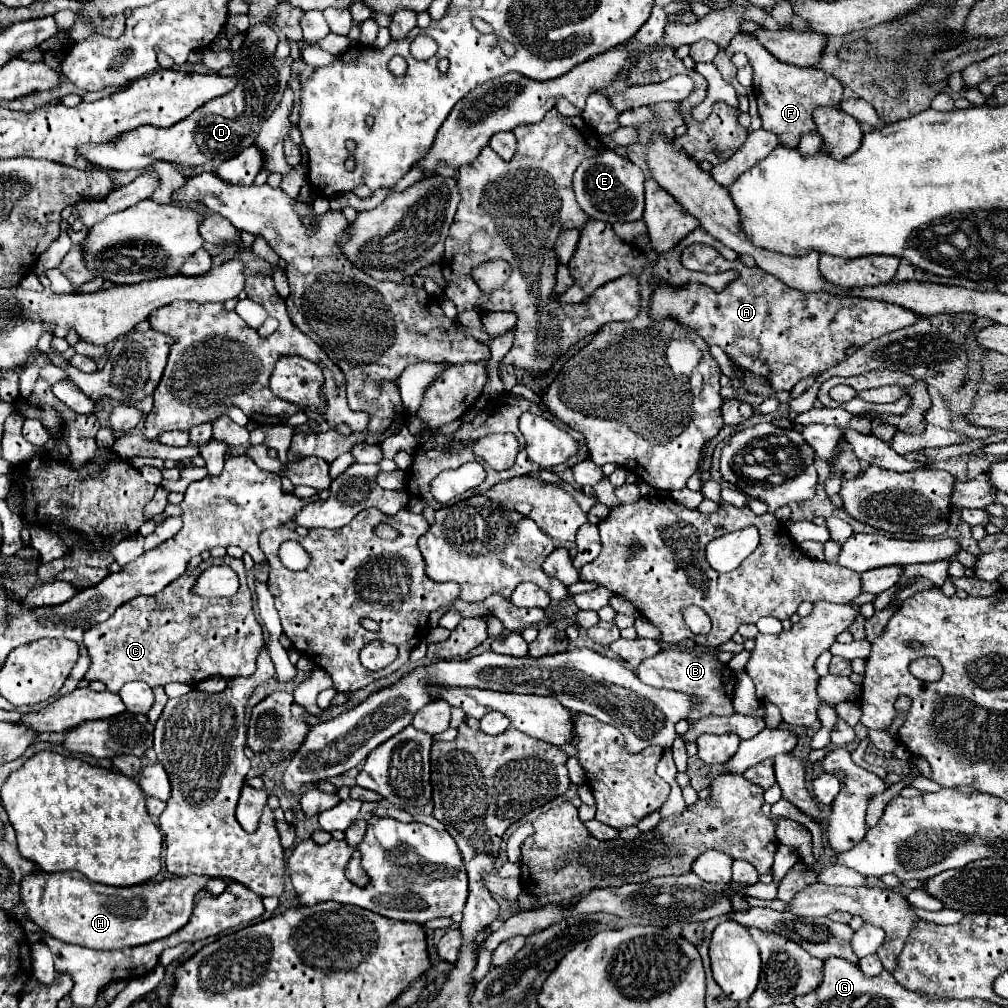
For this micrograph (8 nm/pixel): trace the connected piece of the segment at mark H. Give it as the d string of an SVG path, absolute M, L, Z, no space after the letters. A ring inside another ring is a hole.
M78 872L30 874L22 880L20 896L28 908L28 918L46 934L96 950L120 950L126 946L142 946L158 938L166 938L186 926L192 918L194 896L206 886L206 876L164 878L130 888L112 888L86 880Z

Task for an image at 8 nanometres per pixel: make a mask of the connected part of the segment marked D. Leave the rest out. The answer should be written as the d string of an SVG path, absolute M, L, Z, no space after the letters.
M260 22L252 28L246 30L244 34L244 42L242 48L236 52L236 74L234 78L238 78L238 86L230 92L224 94L222 98L214 98L210 102L206 102L206 106L200 106L198 110L194 110L194 114L190 114L190 118L184 118L182 122L170 126L170 128L154 128L154 126L140 126L138 130L132 130L128 134L124 134L118 142L112 144L96 144L96 146L82 146L80 152L94 164L98 166L110 166L116 170L130 170L130 168L144 168L150 166L158 160L170 162L174 166L182 166L182 168L200 168L200 166L218 166L224 160L230 160L234 156L238 156L242 150L246 150L246 146L252 146L254 138L258 136L258 130L262 126L262 122L266 118L270 118L270 114L274 112L274 108L278 106L278 102L282 100L282 94L288 88L288 80L290 80L290 64L294 62L292 58L276 58L276 46L278 46L278 34L274 30L274 26L270 26L268 22Z

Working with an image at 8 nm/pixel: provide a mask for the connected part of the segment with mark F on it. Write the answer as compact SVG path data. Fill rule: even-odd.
M738 33L726 52L732 56L734 52L744 52L754 68L754 88L758 100L758 112L762 118L762 128L774 132L784 146L796 148L800 134L816 130L812 120L812 110L816 106L838 106L842 100L842 84L818 68L800 68L790 66L776 60L764 46L758 44L753 34Z

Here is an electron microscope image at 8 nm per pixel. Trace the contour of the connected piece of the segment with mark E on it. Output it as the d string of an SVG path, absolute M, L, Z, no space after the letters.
M606 150L582 160L574 172L574 194L580 208L594 220L626 224L642 218L644 212L644 174L628 158Z

